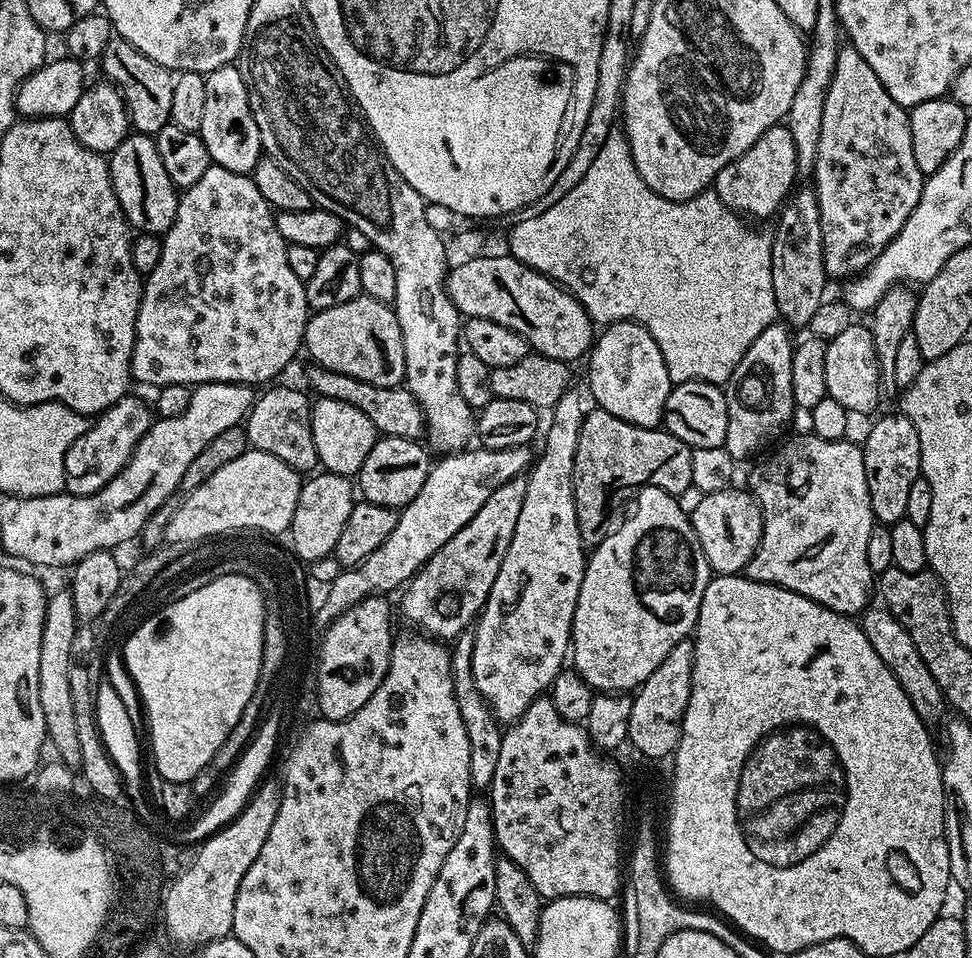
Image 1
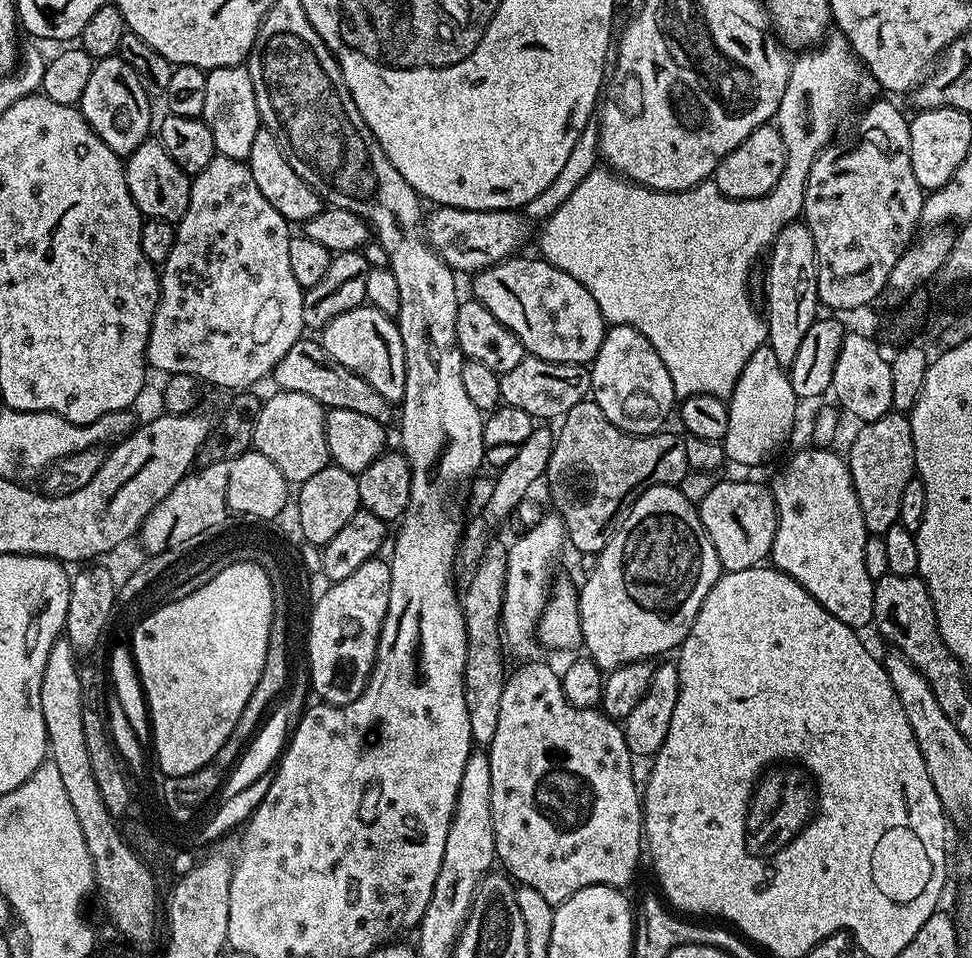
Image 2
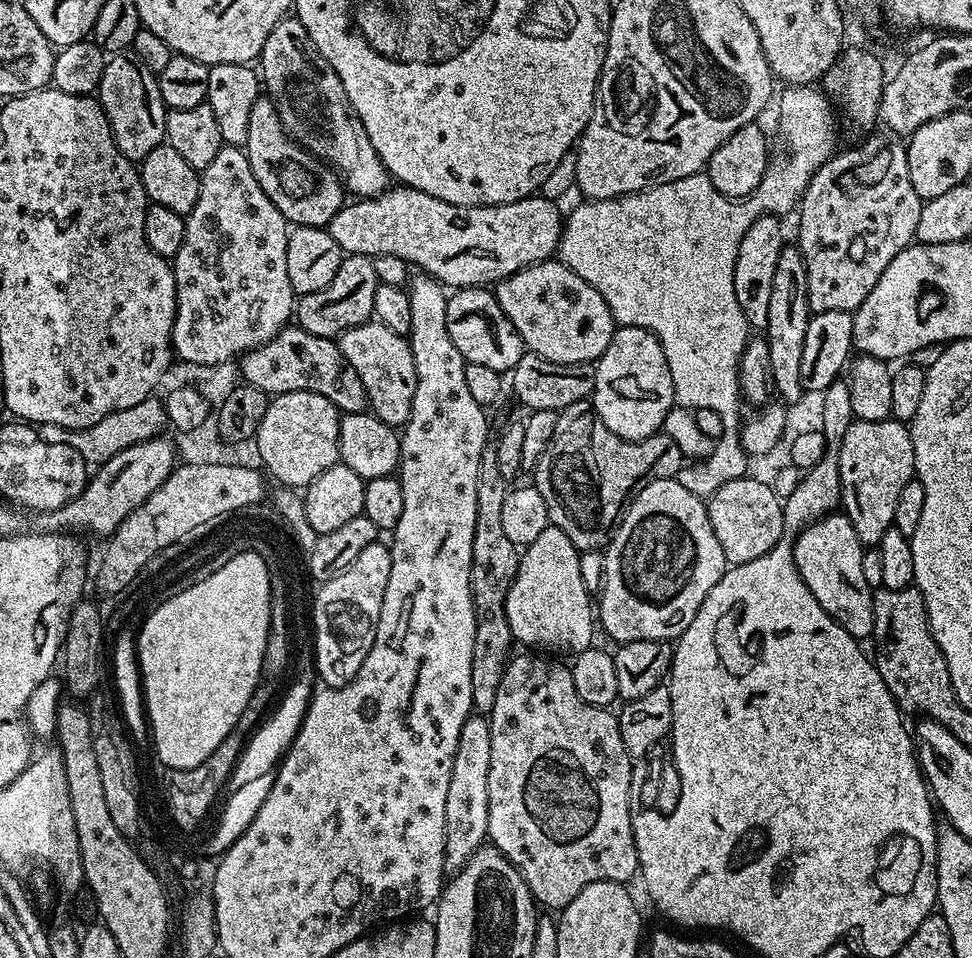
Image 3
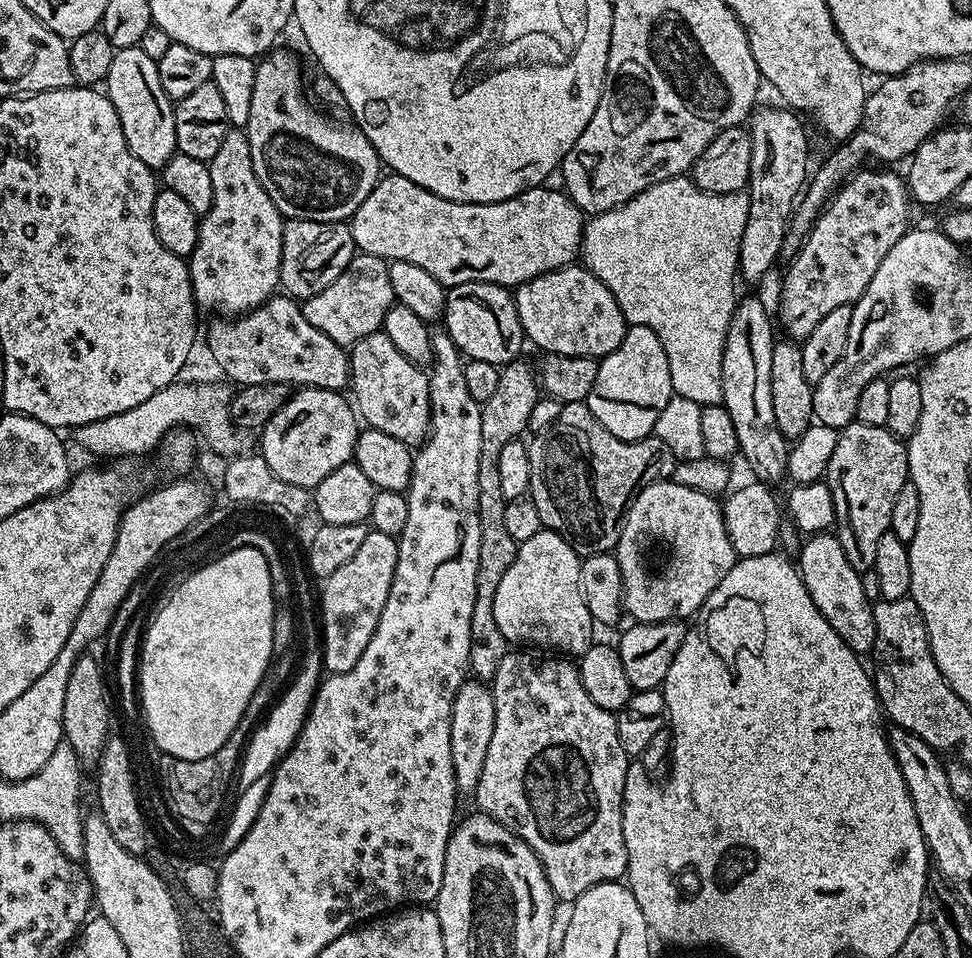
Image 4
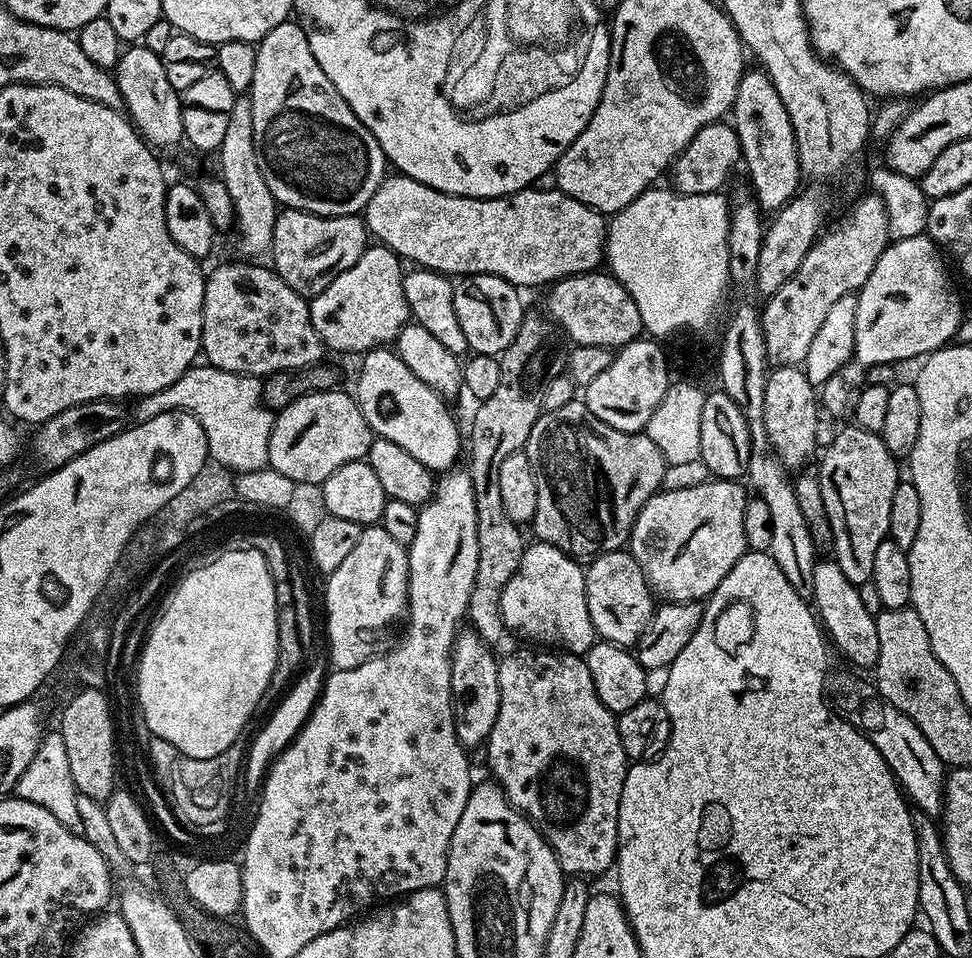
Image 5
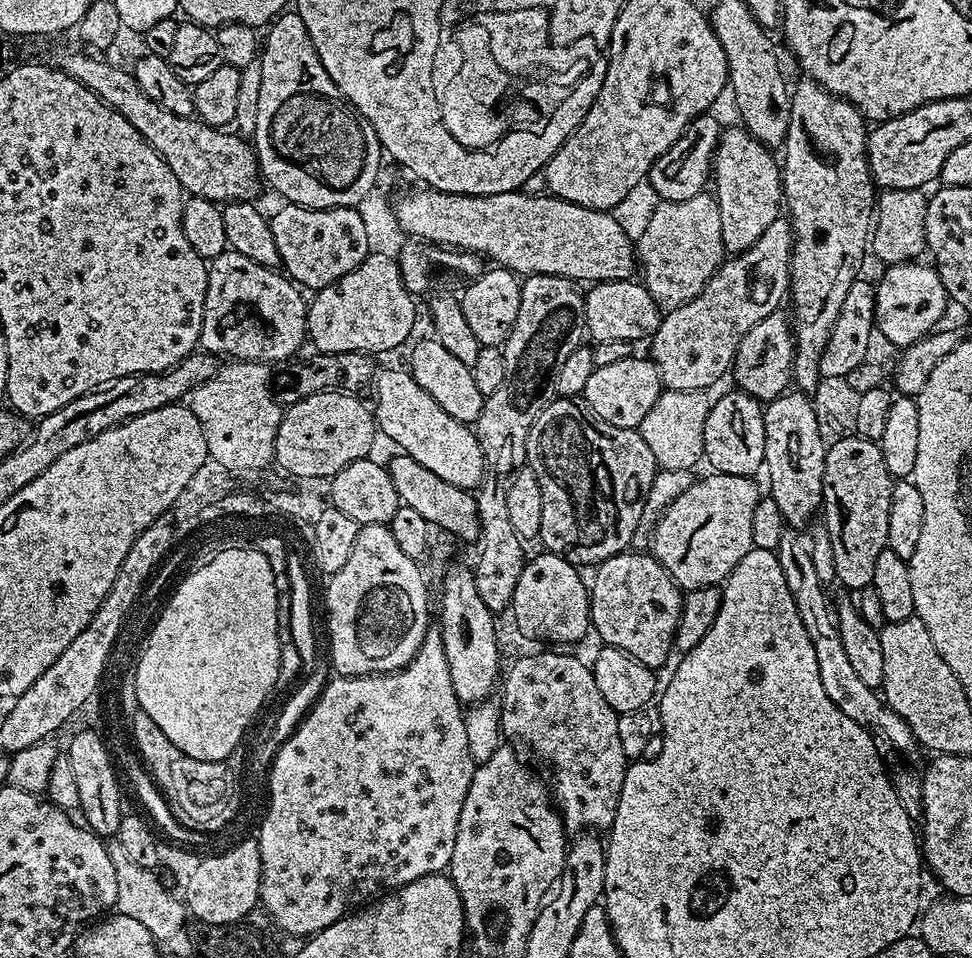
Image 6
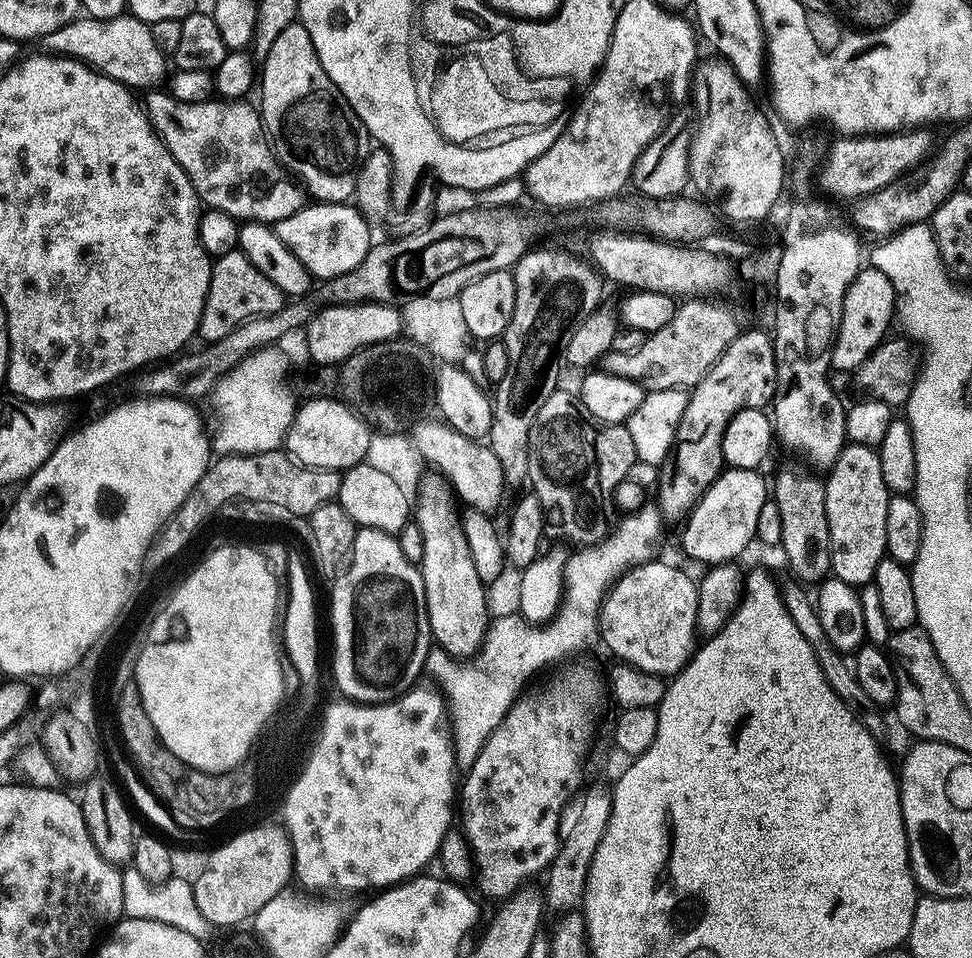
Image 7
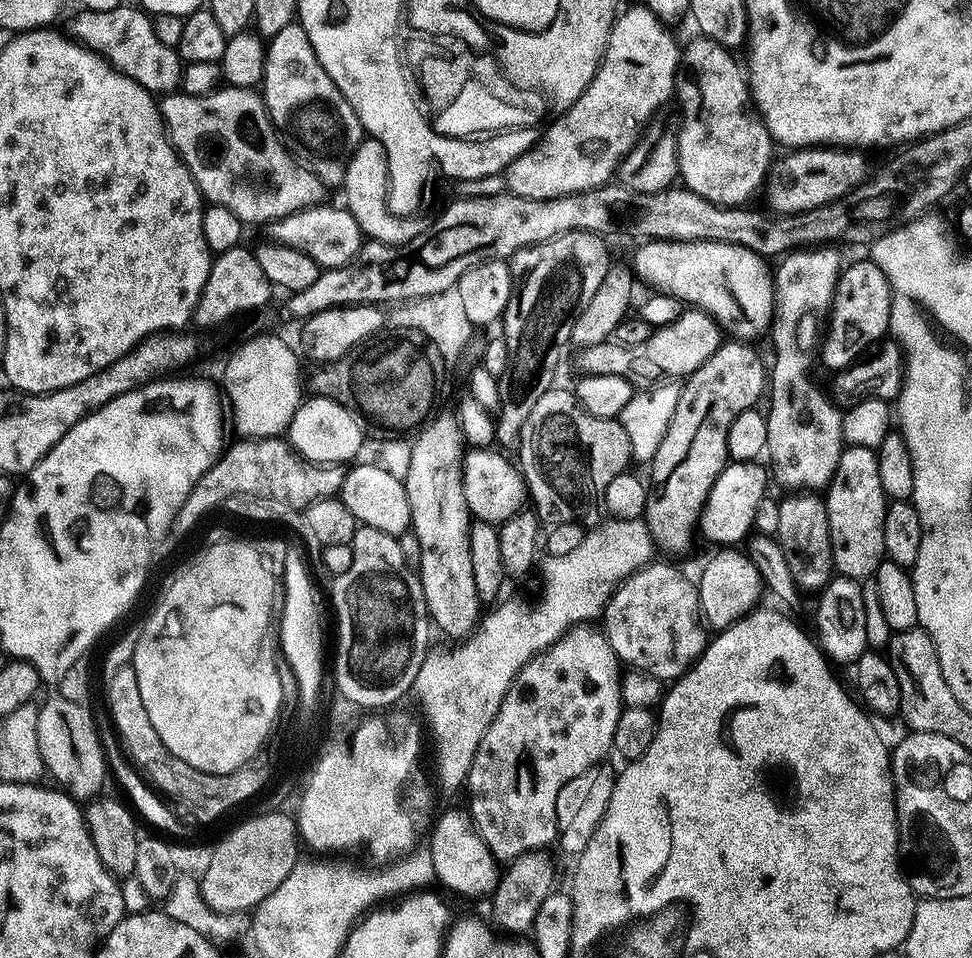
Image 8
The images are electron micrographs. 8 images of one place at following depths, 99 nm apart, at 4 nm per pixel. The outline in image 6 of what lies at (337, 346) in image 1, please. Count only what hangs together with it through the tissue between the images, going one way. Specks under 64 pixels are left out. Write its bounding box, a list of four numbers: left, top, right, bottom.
[374,368,485,490]

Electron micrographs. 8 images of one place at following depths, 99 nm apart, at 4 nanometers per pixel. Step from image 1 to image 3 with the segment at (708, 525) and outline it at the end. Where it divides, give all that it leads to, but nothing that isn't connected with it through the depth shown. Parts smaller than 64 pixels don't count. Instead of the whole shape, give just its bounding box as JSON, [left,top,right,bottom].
[706,476,785,565]

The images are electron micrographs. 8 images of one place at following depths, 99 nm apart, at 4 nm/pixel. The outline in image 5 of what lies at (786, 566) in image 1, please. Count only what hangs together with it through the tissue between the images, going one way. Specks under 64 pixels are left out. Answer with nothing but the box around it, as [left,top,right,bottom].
[810,559,878,669]

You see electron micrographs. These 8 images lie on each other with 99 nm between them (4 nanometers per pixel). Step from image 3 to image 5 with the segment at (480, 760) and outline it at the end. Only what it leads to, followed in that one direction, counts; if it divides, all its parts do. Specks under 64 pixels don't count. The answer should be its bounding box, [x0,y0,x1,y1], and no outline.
[450,630,498,750]

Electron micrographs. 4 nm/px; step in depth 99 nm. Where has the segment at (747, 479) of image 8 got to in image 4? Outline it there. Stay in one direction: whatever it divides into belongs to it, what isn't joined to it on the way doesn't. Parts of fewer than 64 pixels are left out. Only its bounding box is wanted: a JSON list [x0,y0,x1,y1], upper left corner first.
[614,478,738,624]

